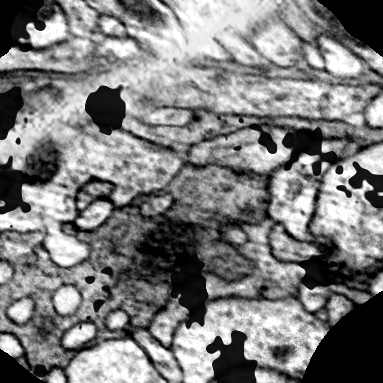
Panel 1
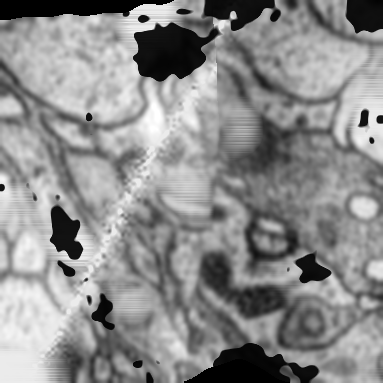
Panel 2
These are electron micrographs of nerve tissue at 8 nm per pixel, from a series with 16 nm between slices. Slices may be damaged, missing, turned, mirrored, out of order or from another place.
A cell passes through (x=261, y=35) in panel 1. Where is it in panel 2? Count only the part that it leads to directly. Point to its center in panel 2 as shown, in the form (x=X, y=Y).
(x=29, y=256)

